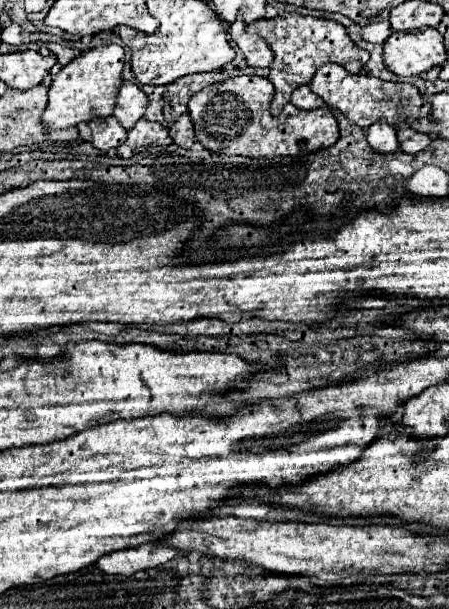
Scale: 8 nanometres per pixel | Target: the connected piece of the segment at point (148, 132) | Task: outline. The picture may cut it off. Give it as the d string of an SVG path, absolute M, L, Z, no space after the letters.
M139 119L133 129L127 131L127 141L117 147L121 157L133 157L139 153L143 147L149 145L171 145L171 137L167 129L161 123L151 123L147 119Z

